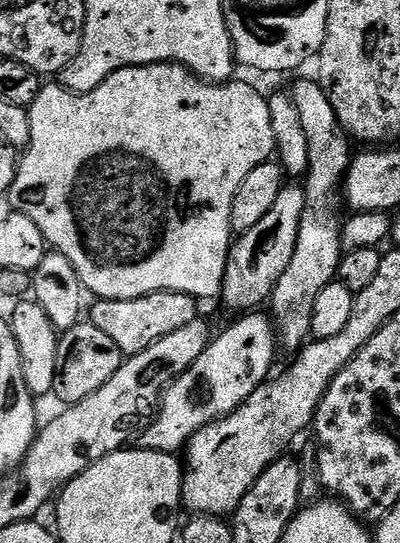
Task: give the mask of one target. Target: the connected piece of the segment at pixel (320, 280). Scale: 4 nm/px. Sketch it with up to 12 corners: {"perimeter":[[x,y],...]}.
{"perimeter":[[319,80],[290,92],[310,143],[306,207],[272,292],[279,344],[312,337],[314,299],[340,272],[332,213],[354,149]]}

